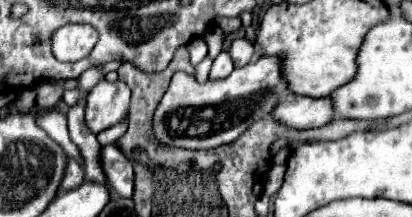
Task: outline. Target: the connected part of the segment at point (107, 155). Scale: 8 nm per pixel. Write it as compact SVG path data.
M110 144L102 148L102 164L104 172L108 176L108 184L122 196L122 198L132 198L134 192L134 172L130 160L120 152L118 144Z

